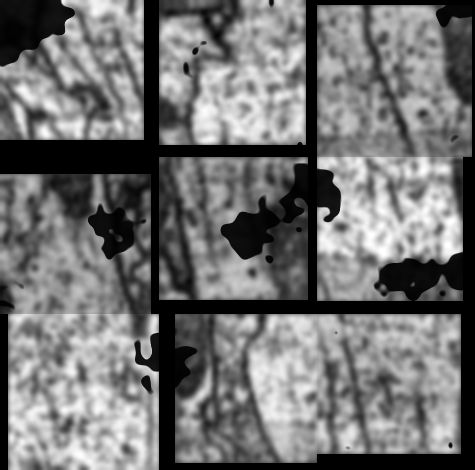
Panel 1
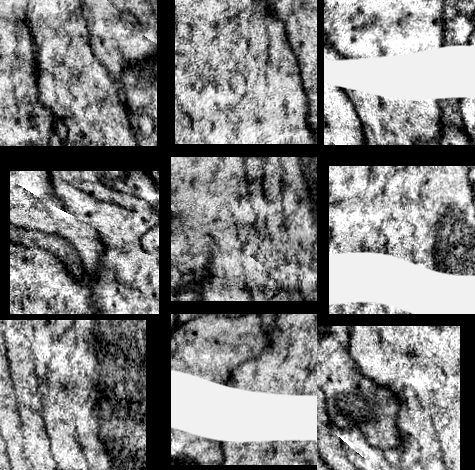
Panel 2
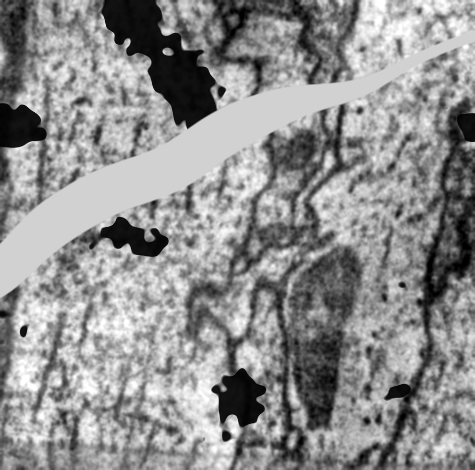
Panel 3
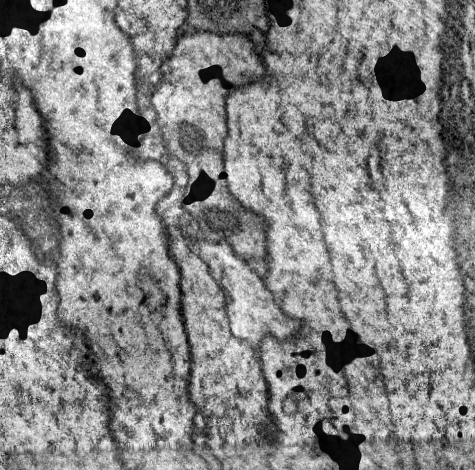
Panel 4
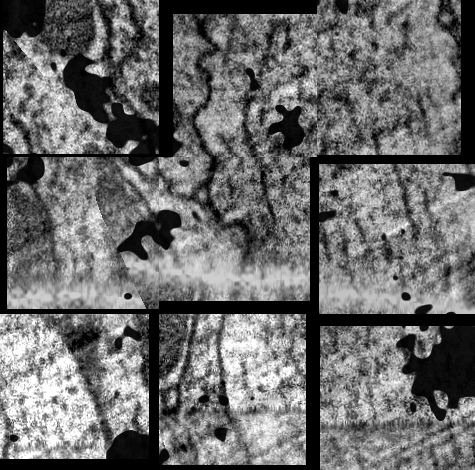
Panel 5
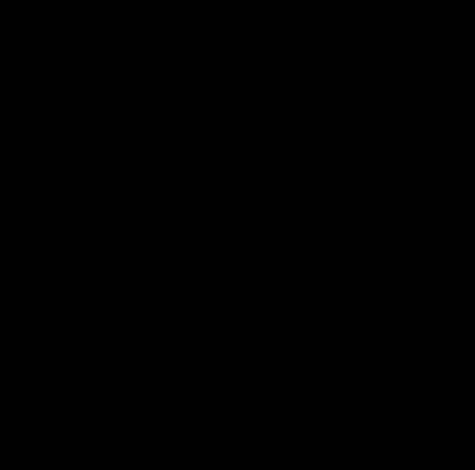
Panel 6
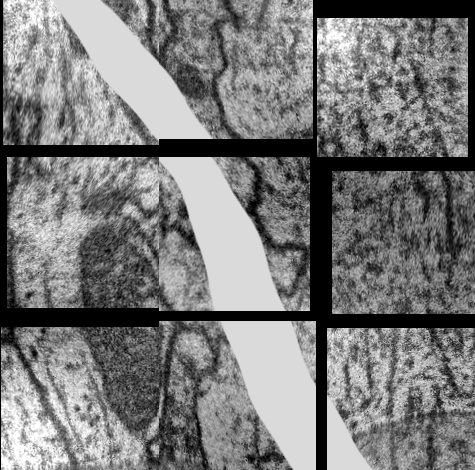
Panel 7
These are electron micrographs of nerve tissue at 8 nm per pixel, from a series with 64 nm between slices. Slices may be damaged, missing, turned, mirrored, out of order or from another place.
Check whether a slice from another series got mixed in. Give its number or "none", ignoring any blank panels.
none

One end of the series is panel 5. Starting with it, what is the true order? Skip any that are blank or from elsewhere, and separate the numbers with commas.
5, 7, 1, 3, 4, 2

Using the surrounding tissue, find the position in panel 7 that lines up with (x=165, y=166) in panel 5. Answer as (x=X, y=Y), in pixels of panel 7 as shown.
(x=166, y=195)

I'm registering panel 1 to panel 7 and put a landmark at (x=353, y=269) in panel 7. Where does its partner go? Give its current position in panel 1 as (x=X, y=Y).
(x=125, y=85)

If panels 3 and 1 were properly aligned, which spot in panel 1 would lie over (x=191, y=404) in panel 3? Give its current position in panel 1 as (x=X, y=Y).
(x=305, y=374)

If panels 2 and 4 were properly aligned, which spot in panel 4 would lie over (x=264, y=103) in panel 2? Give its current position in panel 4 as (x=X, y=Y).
(x=74, y=406)

